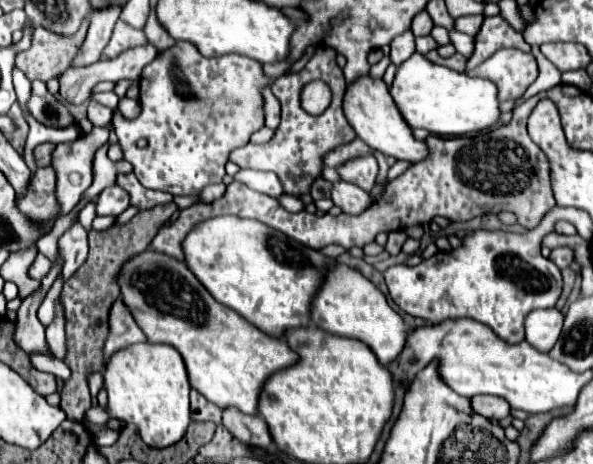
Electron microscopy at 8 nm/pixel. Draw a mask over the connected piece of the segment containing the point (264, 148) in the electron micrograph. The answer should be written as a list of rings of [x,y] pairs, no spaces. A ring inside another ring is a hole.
[[[318,47],[314,57],[308,61],[308,65],[302,71],[286,73],[286,75],[278,77],[272,83],[272,93],[278,97],[278,101],[282,105],[282,121],[280,121],[280,127],[276,129],[276,135],[264,145],[248,143],[244,147],[234,149],[230,153],[230,161],[236,163],[238,167],[276,173],[278,177],[282,177],[282,181],[286,185],[286,193],[298,197],[302,193],[308,193],[308,187],[320,175],[322,157],[330,149],[334,149],[342,143],[348,143],[356,137],[354,129],[350,127],[350,123],[346,121],[344,111],[342,111],[346,81],[344,81],[342,69],[336,65],[336,51],[332,47]],[[316,79],[324,81],[332,91],[332,103],[322,115],[310,115],[300,105],[300,95],[302,95],[304,85],[308,85]]]

